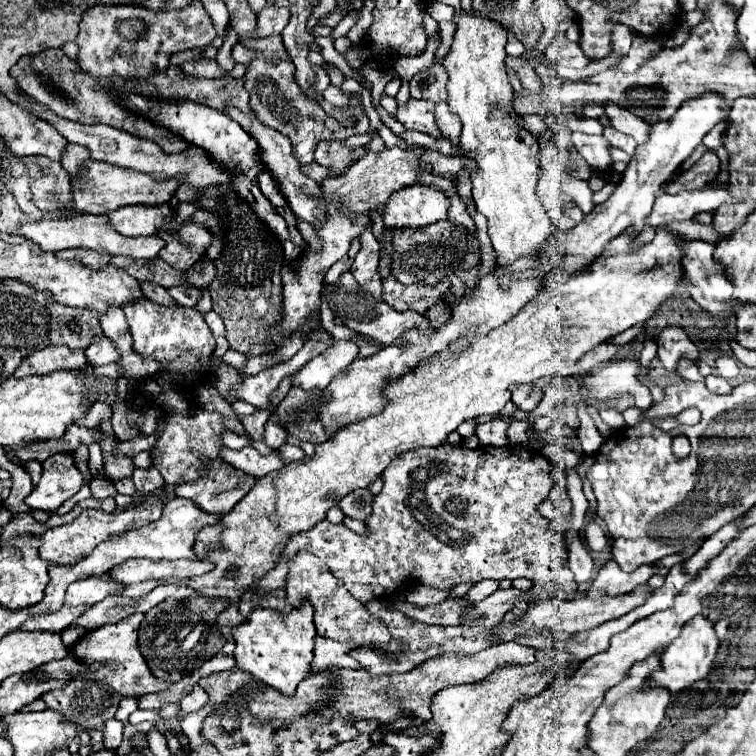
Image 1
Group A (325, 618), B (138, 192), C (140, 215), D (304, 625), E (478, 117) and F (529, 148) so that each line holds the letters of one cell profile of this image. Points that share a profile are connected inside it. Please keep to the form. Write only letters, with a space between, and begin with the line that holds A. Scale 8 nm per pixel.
A
B
C
D
E F

